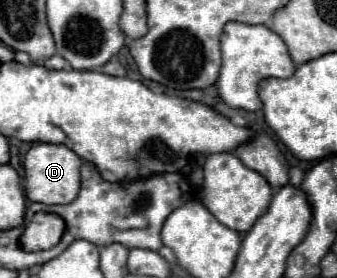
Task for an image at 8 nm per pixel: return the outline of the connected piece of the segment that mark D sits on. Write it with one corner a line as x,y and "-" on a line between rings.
35,143
23,161
25,167
25,195
29,201
39,201
45,205
59,205
59,203
71,203
81,189
81,179
79,179
79,169
81,169
81,159
77,153
67,149
65,145
53,145
53,143

